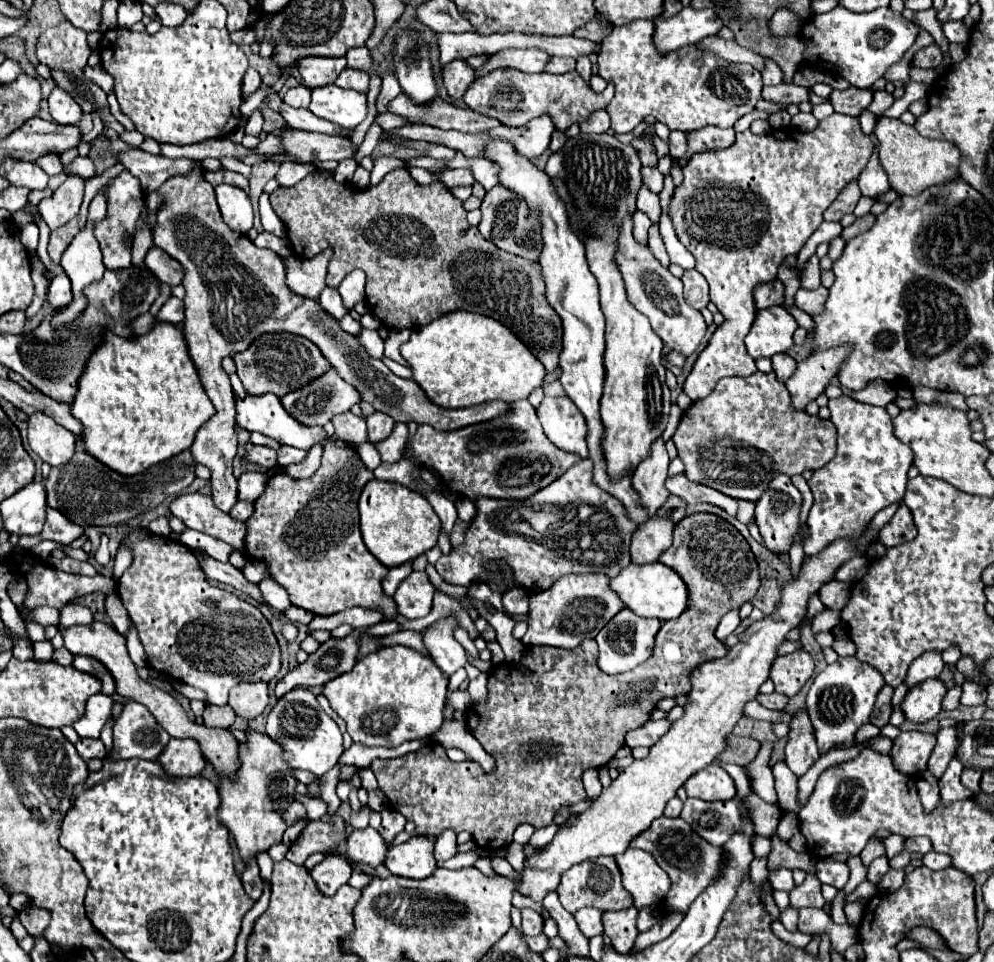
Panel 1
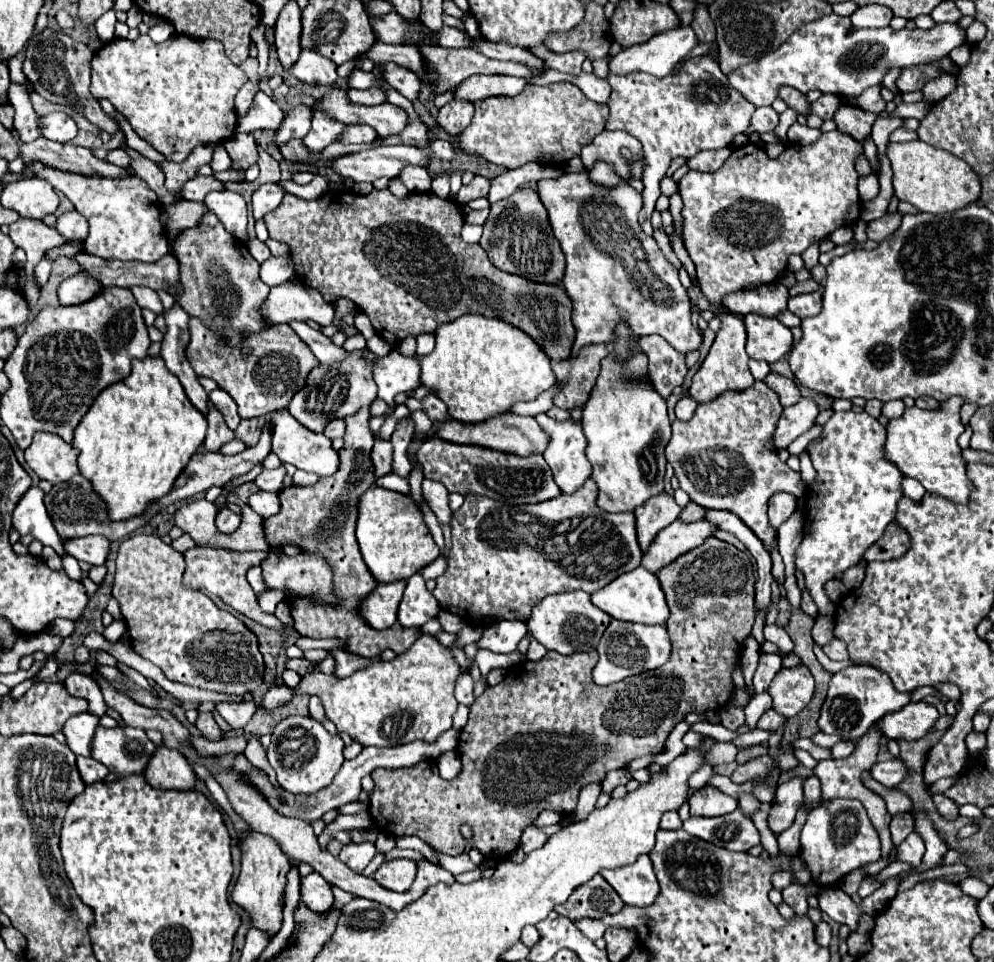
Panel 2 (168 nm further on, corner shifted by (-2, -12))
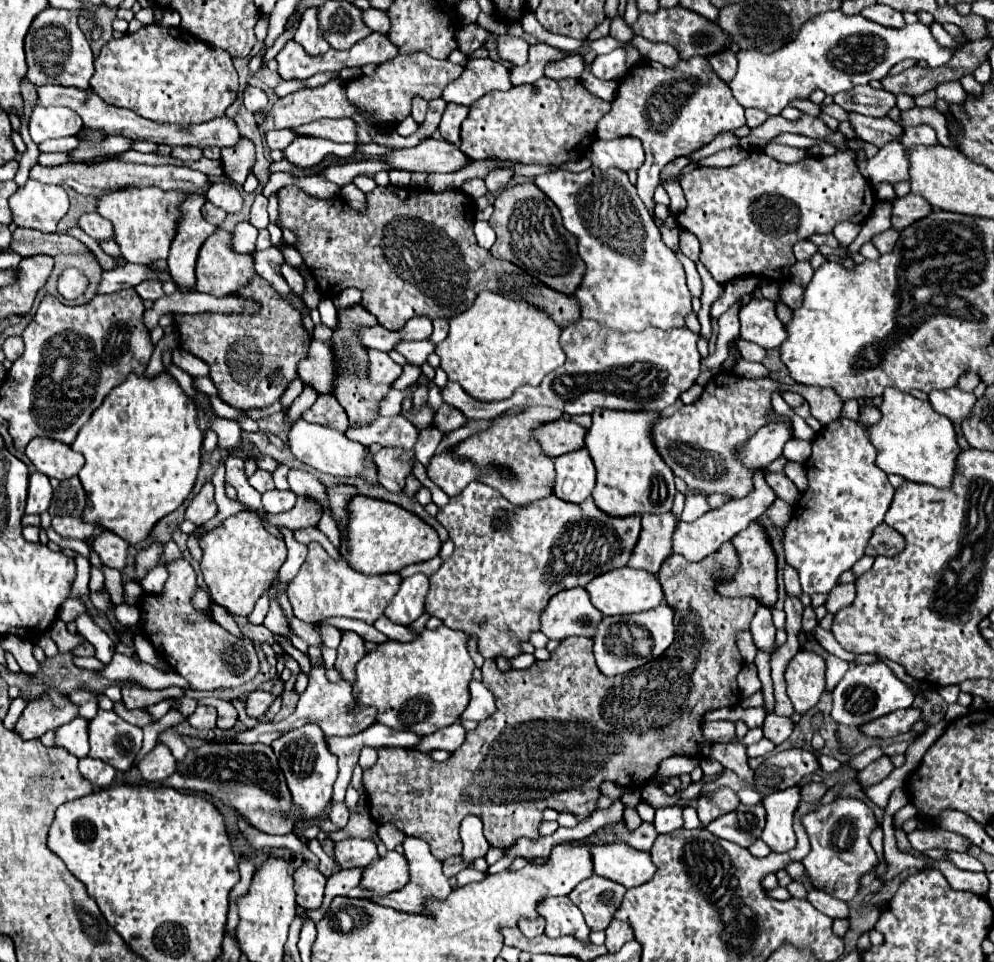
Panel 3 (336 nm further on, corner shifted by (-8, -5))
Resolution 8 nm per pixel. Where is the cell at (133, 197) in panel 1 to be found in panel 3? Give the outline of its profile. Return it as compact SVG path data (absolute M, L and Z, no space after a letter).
M155 186L145 188L121 188L97 196L97 214L111 220L113 240L121 248L123 258L133 264L149 264L159 258L169 256L169 244L175 236L175 222L179 218L179 202L187 192L179 190L159 190Z

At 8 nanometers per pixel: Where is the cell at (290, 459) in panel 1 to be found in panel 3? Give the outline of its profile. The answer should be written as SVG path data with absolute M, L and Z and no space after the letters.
M257 470L257 472L249 478L249 484L251 484L257 492L261 492L261 494L275 488L273 476L271 476L271 472L267 472L267 470Z

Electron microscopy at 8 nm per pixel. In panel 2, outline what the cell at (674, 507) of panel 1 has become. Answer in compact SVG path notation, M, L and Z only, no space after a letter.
M689 503L683 511L681 511L681 519L683 521L687 521L687 523L691 523L691 521L699 521L699 519L703 519L705 517L705 513L707 513L707 509L703 509L703 507L699 507L697 503Z

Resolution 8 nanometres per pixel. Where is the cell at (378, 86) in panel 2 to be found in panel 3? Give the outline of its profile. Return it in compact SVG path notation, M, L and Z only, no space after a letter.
M399 54L393 60L387 60L377 66L377 70L371 76L359 76L351 82L347 82L347 98L363 108L379 116L379 122L383 126L395 126L399 124L405 116L411 114L411 98L415 94L423 96L425 100L435 100L443 94L445 86L451 84L455 78L459 78L473 58L467 56L465 64L453 64L449 58L447 60L437 60L431 58L429 54Z

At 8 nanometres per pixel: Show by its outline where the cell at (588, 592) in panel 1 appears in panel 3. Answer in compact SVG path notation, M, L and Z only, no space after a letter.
M585 588L561 590L555 594L541 614L541 632L551 640L565 640L569 636L593 638L603 614L591 606Z

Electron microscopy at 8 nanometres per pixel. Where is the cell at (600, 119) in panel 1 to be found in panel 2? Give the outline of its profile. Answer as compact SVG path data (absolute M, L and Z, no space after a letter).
M603 131L589 145L585 145L585 149L581 149L581 161L583 161L585 171L593 169L593 165L597 161L603 161L603 163L613 165L615 175L621 177L623 181L627 181L631 177L631 163L639 157L641 157L641 143L637 139L631 139L631 135L625 131Z

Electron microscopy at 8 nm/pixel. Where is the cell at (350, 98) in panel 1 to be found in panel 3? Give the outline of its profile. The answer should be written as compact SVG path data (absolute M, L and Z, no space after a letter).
M295 138L285 148L285 158L295 166L307 168L319 164L327 154L349 157L356 151L356 144L340 144L321 138Z

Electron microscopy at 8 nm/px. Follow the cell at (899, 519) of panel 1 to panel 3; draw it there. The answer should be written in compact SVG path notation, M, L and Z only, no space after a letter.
M883 522L873 530L873 536L871 536L871 542L867 544L865 554L869 554L869 556L897 556L903 548L905 548L905 538L897 530L893 530L891 526L887 526Z

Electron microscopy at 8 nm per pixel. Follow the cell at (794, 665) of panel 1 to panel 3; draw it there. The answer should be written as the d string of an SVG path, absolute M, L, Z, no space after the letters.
M799 650L787 664L785 682L795 712L805 714L819 702L825 688L825 660L815 652Z

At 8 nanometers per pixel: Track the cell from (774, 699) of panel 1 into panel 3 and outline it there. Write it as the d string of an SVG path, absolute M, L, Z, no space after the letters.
M771 712L765 716L762 729L765 732L765 738L769 738L773 744L781 744L783 740L787 740L791 736L793 722L785 716L777 716Z

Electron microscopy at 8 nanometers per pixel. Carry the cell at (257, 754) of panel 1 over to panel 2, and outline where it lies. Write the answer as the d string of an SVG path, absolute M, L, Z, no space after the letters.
M251 831L241 841L241 875L231 891L231 899L249 915L251 927L267 933L269 937L277 935L283 923L283 895L289 869L289 859L271 837Z

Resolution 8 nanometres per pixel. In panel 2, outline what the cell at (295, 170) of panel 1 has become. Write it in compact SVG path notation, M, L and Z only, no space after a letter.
M275 183L261 185L253 193L253 199L251 199L251 213L253 213L255 221L263 219L273 207L277 207L281 203L283 195L285 195L285 191L279 185L275 185Z

